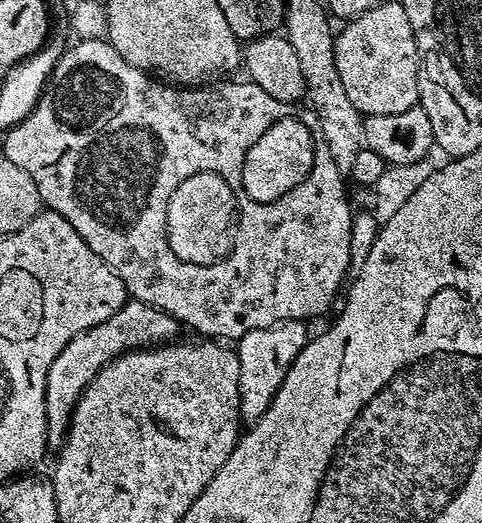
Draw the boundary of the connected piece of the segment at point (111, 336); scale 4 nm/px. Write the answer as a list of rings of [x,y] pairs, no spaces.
[[[131,299],[117,309],[117,313],[109,317],[109,321],[101,321],[101,325],[93,325],[93,329],[85,329],[85,333],[73,337],[73,341],[69,341],[69,345],[65,345],[61,353],[57,353],[53,365],[49,365],[47,379],[43,382],[46,434],[56,441],[64,438],[79,396],[83,394],[89,381],[93,381],[100,367],[113,362],[124,351],[138,351],[151,349],[156,345],[166,345],[178,336],[175,335],[178,331],[181,331],[181,324],[172,315],[151,307],[148,303]]]

